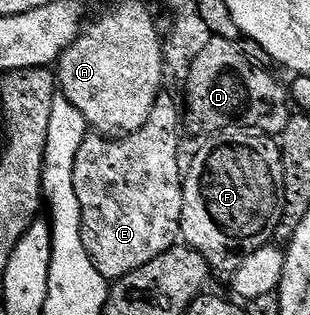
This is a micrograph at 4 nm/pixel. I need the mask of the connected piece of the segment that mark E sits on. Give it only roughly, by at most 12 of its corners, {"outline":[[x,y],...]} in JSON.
{"outline":[[167,94],[74,158],[82,246],[115,282],[180,236]]}

